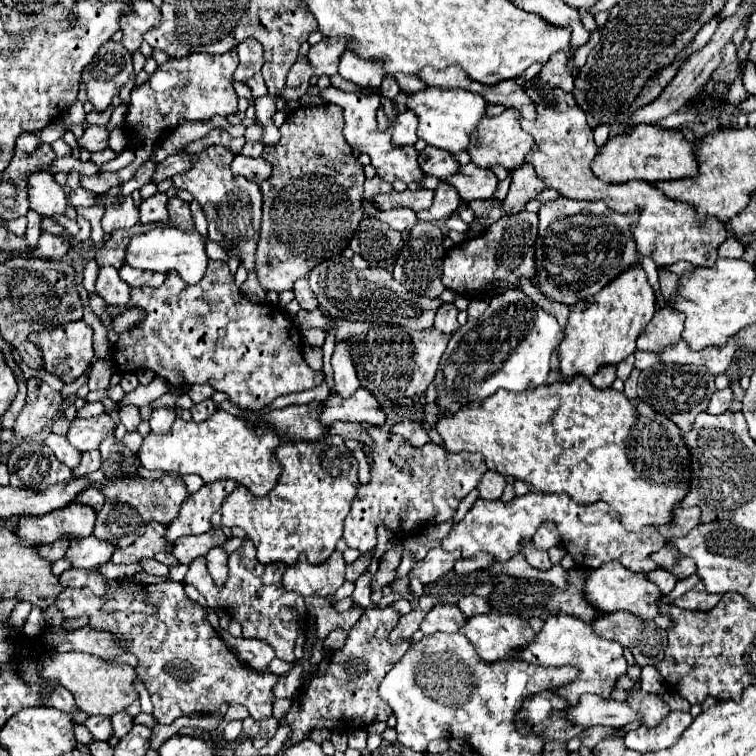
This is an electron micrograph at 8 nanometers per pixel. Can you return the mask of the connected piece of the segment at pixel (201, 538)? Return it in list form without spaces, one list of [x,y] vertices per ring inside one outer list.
[[[211,529],[203,535],[191,535],[191,537],[181,537],[179,541],[175,541],[175,549],[173,555],[177,557],[179,563],[189,565],[193,559],[197,557],[205,557],[209,553],[209,549],[221,545],[225,541],[225,535],[221,529]]]

